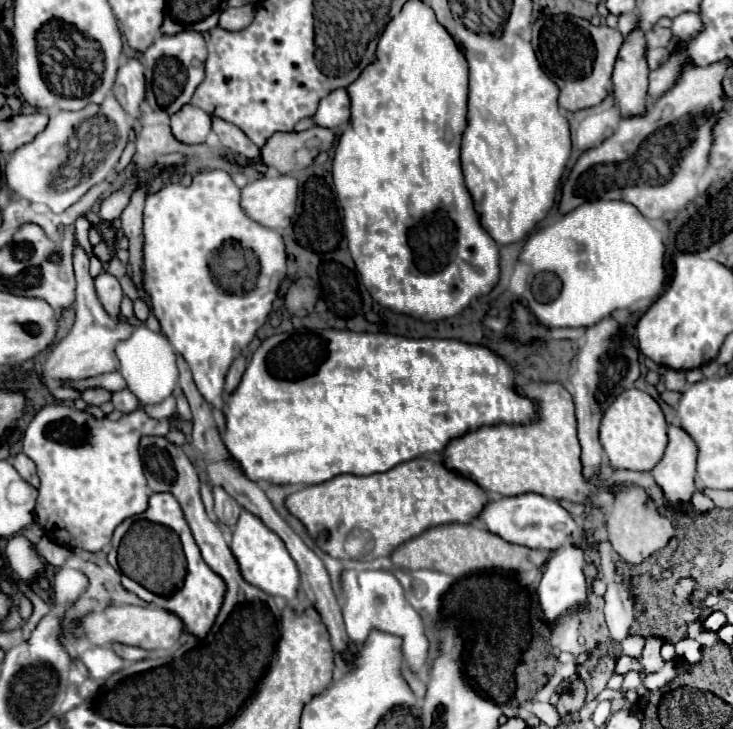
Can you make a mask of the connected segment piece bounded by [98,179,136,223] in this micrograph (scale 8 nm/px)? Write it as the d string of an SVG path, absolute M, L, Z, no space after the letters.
M130 179L122 189L114 191L110 197L106 197L100 207L98 207L98 217L104 221L104 223L112 223L114 219L120 217L122 209L128 205L128 199L130 199L130 193L136 185L136 179Z

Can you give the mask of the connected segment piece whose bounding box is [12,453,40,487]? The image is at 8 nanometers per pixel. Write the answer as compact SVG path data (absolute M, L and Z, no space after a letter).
M18 453L14 459L12 459L12 467L20 473L20 477L24 481L28 481L32 487L38 487L40 481L38 481L38 475L36 475L36 465L24 455L24 453Z

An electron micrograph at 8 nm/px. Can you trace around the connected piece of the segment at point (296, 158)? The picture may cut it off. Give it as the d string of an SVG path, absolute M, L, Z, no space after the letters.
M312 127L304 133L276 133L260 149L260 161L280 173L298 173L308 167L318 151L332 145L334 131Z

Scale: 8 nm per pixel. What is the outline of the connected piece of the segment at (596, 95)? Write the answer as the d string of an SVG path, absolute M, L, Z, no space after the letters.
M546 15L532 25L532 45L544 73L558 85L558 105L566 111L600 105L612 91L612 69L622 45L618 29L592 25L590 21L572 15Z

